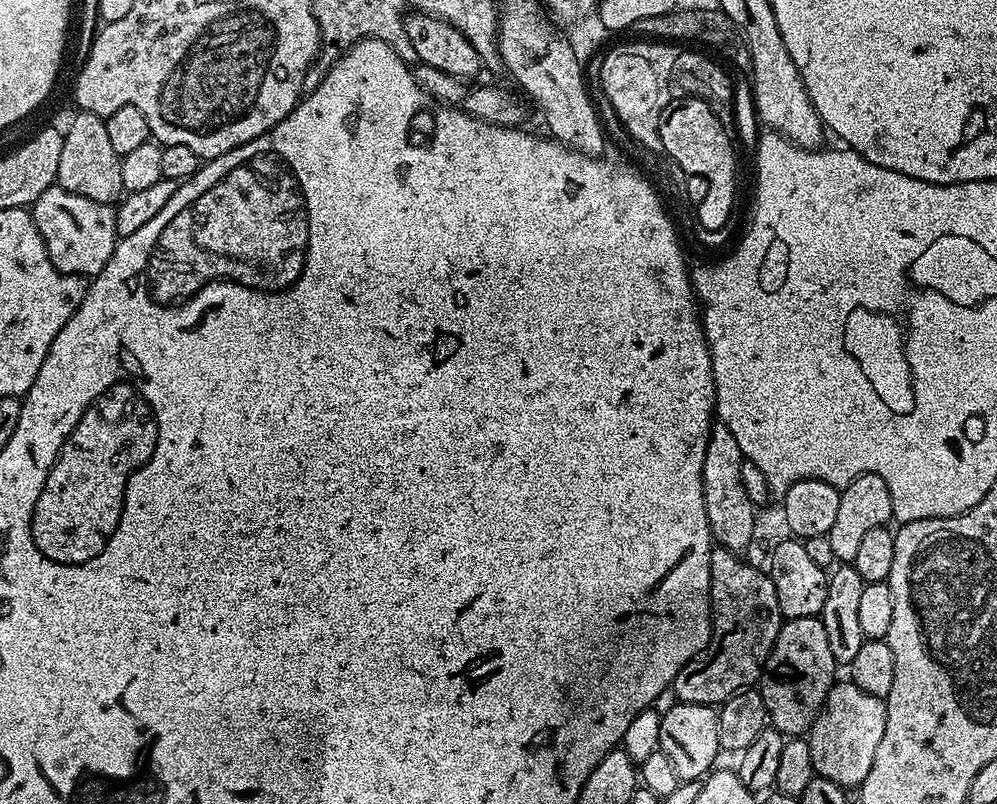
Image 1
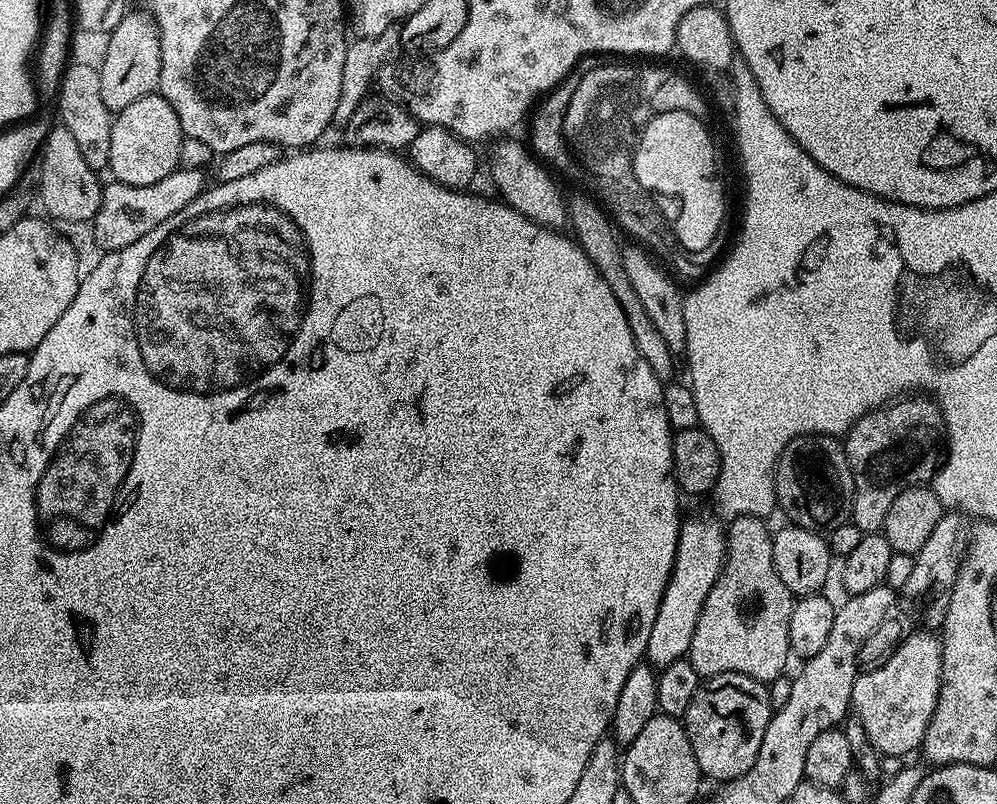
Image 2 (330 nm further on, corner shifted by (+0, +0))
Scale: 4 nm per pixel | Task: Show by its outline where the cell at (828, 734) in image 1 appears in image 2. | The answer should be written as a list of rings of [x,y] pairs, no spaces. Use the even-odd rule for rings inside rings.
[[[912,631],[884,665],[869,672],[860,672],[854,682],[851,711],[855,719],[862,722],[877,753],[885,757],[904,756],[923,745],[928,723],[938,702],[942,674],[940,636],[923,631]]]

